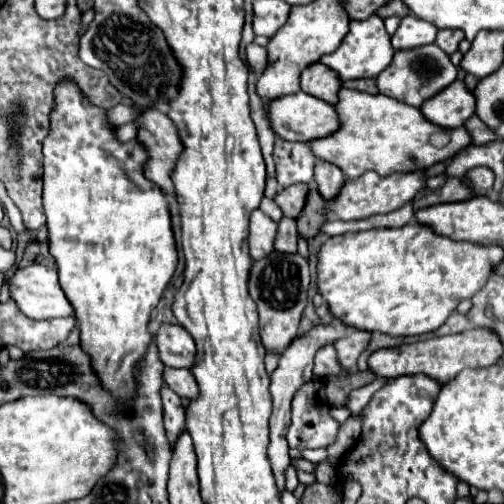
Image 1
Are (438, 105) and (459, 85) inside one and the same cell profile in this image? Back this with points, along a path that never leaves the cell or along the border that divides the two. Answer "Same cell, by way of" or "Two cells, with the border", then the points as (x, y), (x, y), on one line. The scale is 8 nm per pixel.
Same cell, by way of (445, 96)

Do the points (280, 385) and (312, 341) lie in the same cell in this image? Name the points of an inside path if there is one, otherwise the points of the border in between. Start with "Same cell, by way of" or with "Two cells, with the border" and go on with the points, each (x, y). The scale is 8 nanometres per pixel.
Same cell, by way of (296, 362)

